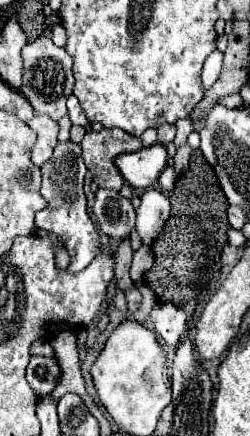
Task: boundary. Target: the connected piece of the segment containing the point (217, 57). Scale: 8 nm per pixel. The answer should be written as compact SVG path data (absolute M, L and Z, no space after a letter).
M217 48L209 54L209 58L203 64L203 72L201 72L201 86L203 92L207 92L219 78L221 72L221 64L223 64L223 52L219 52Z

